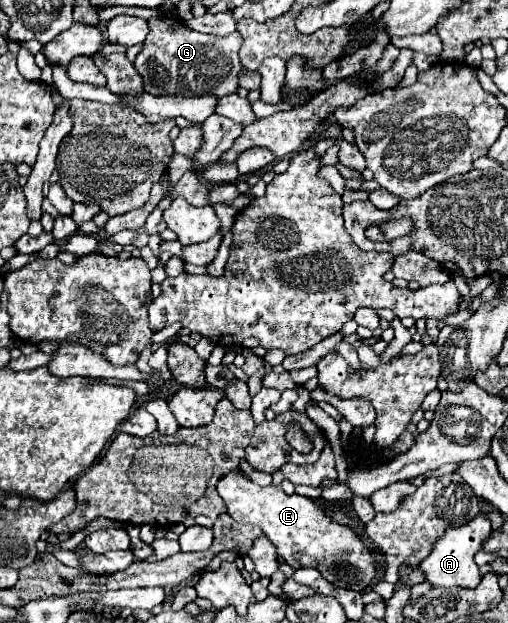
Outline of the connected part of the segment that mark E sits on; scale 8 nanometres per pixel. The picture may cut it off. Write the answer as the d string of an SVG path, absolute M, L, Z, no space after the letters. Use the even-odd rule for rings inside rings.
M231 471L227 475L223 475L217 483L217 493L221 495L221 499L227 505L227 513L239 521L239 523L251 523L263 529L263 533L269 537L269 541L277 547L279 557L283 561L287 561L293 569L299 567L297 561L297 553L307 553L311 557L317 559L317 569L319 573L335 583L337 587L347 587L353 591L363 591L369 585L373 585L375 581L375 559L371 549L357 539L357 535L345 527L335 523L333 519L329 519L323 509L319 509L315 505L315 501L301 497L297 493L293 495L285 495L285 491L279 485L271 485L271 487L259 487L257 483L253 483L243 471ZM341 551L341 557L333 557ZM347 565L357 567L357 573L341 573L337 575L339 569L345 569Z

